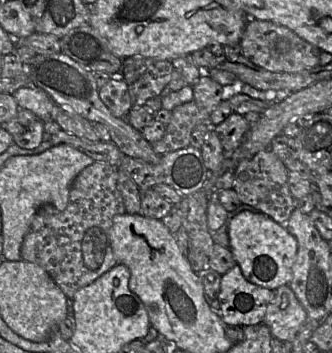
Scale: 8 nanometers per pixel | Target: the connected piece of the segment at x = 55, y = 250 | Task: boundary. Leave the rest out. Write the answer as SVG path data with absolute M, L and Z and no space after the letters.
M95 161L75 178L67 208L58 211L52 205L41 207L24 238L21 259L41 266L69 300L80 288L91 284L118 263L110 242L113 218L125 213L117 180L117 168Z

